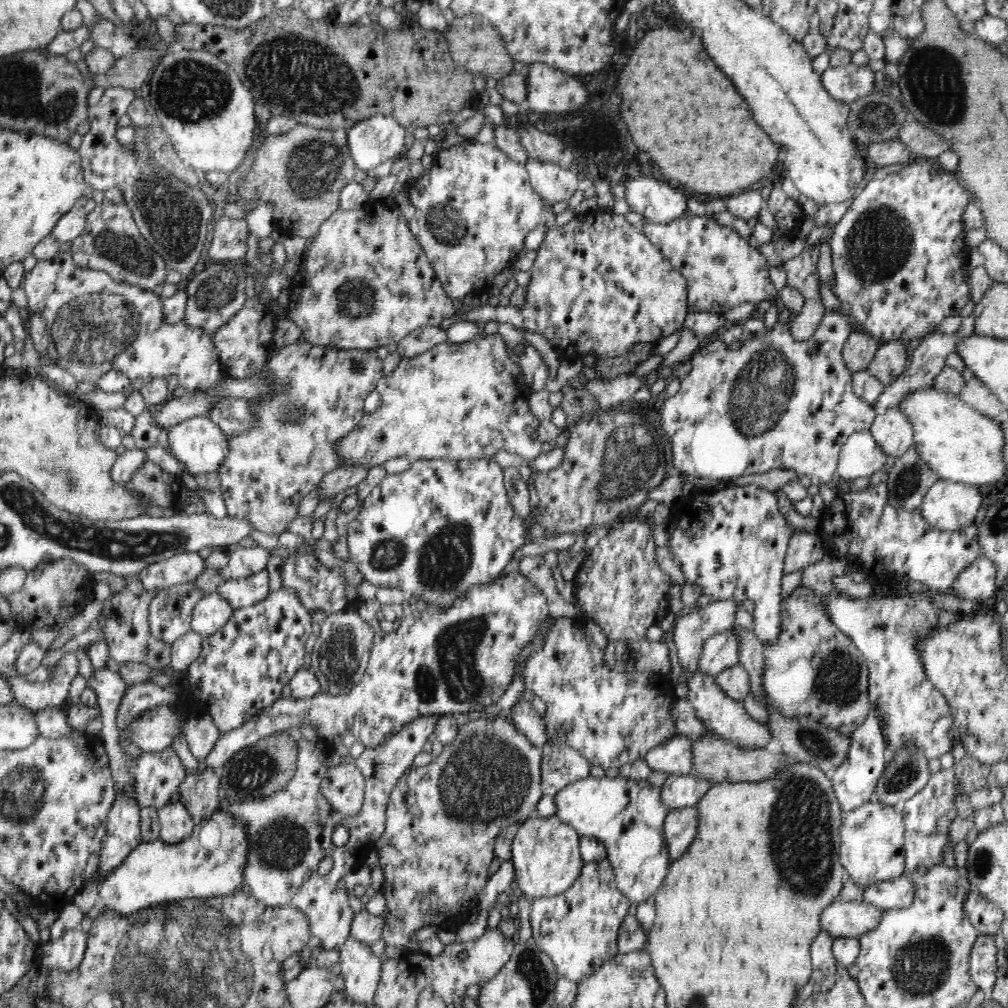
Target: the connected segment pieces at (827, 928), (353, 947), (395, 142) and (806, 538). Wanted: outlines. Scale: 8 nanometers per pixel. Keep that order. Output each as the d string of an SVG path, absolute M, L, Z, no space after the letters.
M834 902L822 910L821 931L834 938L859 938L879 926L883 911L864 902Z
M352 936L338 951L346 995L357 1004L370 1005L381 977L383 957L374 955L370 945Z
M374 115L358 121L346 132L348 148L360 170L372 170L404 149L407 131L394 118Z
M816 533L791 535L783 562L783 573L800 572L807 566L820 562L824 556L825 550Z

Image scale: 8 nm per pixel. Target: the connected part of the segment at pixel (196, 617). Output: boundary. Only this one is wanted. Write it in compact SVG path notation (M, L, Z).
M218 592L208 593L194 606L190 627L203 637L210 636L229 622L233 611L232 605L228 605L228 601L222 599Z

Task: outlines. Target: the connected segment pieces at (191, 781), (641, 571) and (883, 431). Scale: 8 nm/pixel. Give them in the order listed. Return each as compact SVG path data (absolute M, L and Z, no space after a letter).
M200 766L194 774L186 774L178 788L179 801L190 811L196 824L216 811L222 796L220 783L221 778L209 766Z
M626 522L620 528L614 528L600 538L596 545L587 553L574 580L575 594L578 610L583 618L594 620L606 633L610 642L620 639L630 641L646 638L646 630L654 625L668 625L671 619L670 603L668 603L670 590L670 577L656 561L656 544L654 543L653 524L649 522Z
M897 406L877 414L869 432L887 456L898 458L915 444L912 424Z

